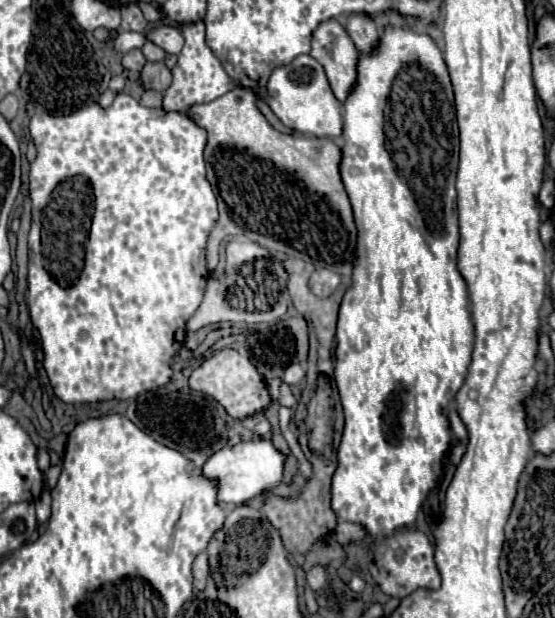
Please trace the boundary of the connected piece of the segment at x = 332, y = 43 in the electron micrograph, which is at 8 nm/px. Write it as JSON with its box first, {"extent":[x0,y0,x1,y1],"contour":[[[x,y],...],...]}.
{"extent":[310,19,360,103],"contour":[[[336,19],[320,23],[320,27],[314,31],[310,55],[324,67],[336,99],[344,103],[356,87],[360,55]]]}

